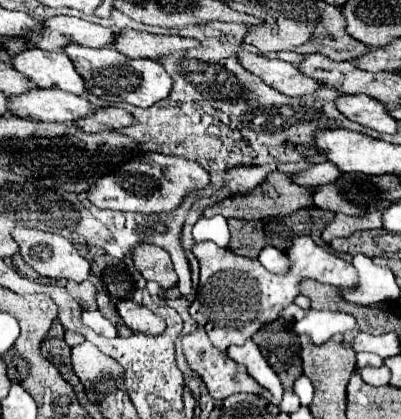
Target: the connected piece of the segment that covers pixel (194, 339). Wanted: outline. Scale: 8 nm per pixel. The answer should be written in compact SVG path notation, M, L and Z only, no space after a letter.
M198 327L196 331L182 337L182 351L184 351L188 367L204 381L208 393L214 399L222 401L234 393L256 393L256 395L262 393L262 387L258 383L254 383L254 379L250 379L250 375L242 367L238 367L238 363L234 363L224 351L218 351L210 343L210 339L208 339L206 331L202 331L202 327Z

